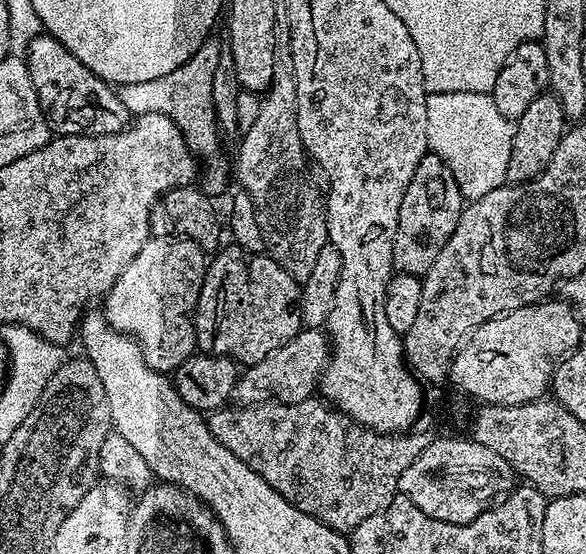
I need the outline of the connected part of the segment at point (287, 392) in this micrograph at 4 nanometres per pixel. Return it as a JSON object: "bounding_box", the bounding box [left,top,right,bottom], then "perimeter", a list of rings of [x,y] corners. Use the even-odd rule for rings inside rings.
{"bounding_box":[231,329,330,407],"perimeter":[[[302,329],[286,345],[274,349],[262,361],[247,364],[236,376],[236,388],[231,398],[237,404],[253,407],[256,403],[297,403],[313,398],[320,374],[328,363],[330,340],[323,330]]]}

